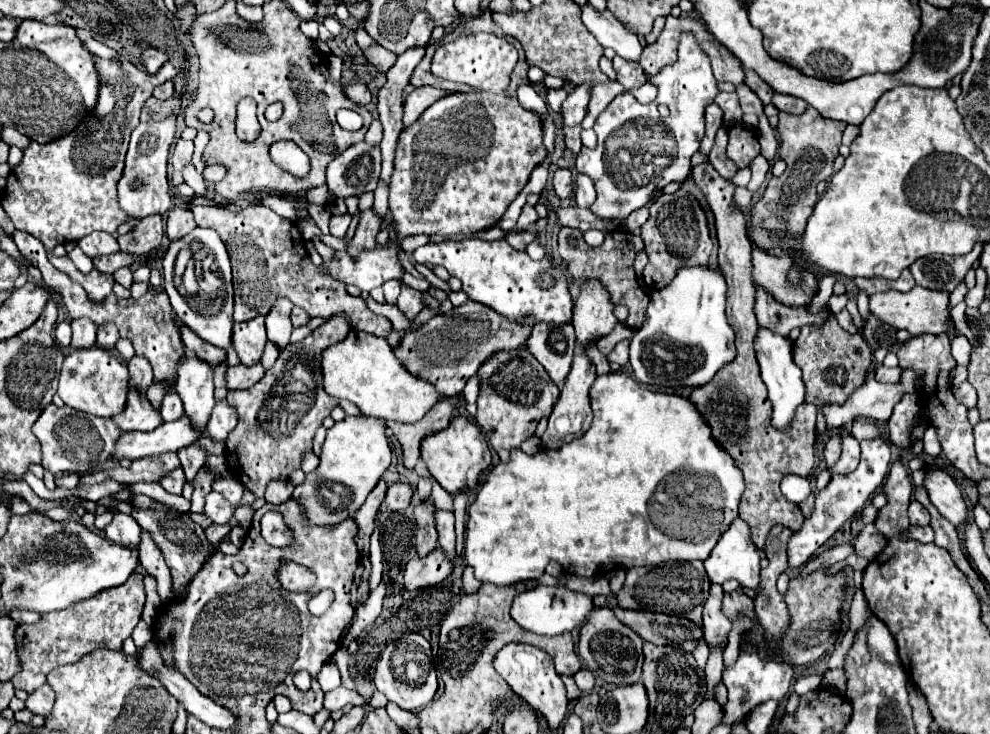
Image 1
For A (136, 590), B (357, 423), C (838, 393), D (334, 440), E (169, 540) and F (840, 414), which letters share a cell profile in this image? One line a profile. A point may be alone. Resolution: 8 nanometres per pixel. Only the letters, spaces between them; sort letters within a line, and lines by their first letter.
A
B D
C
E
F

